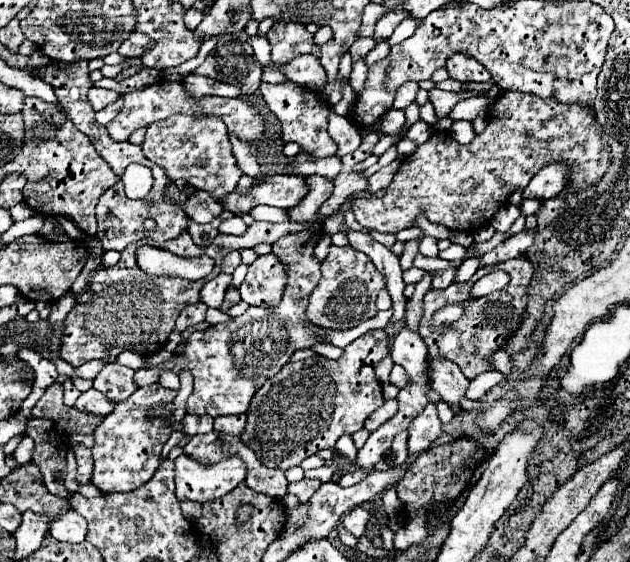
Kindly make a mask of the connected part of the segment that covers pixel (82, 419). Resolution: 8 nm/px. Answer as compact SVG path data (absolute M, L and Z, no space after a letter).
M57 382L45 390L43 398L31 410L31 416L35 416L35 418L47 418L47 420L51 420L55 424L57 434L61 436L63 442L69 444L69 448L73 450L73 454L77 458L77 464L79 464L79 468L77 468L77 482L79 484L89 484L91 482L91 474L93 474L93 458L91 458L93 432L95 432L95 426L99 426L99 422L103 422L103 418L87 414L87 412L79 412L75 408L65 406L63 404L63 386L57 384Z

